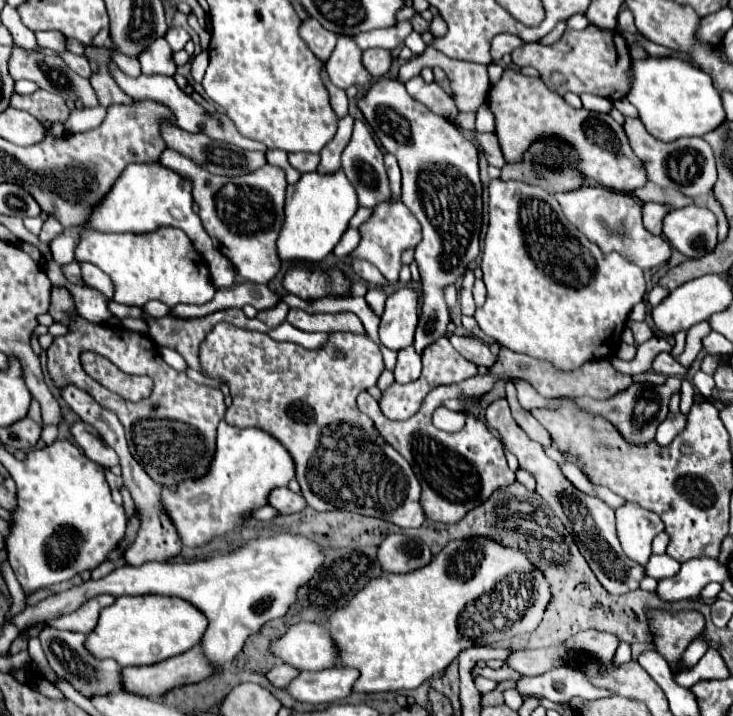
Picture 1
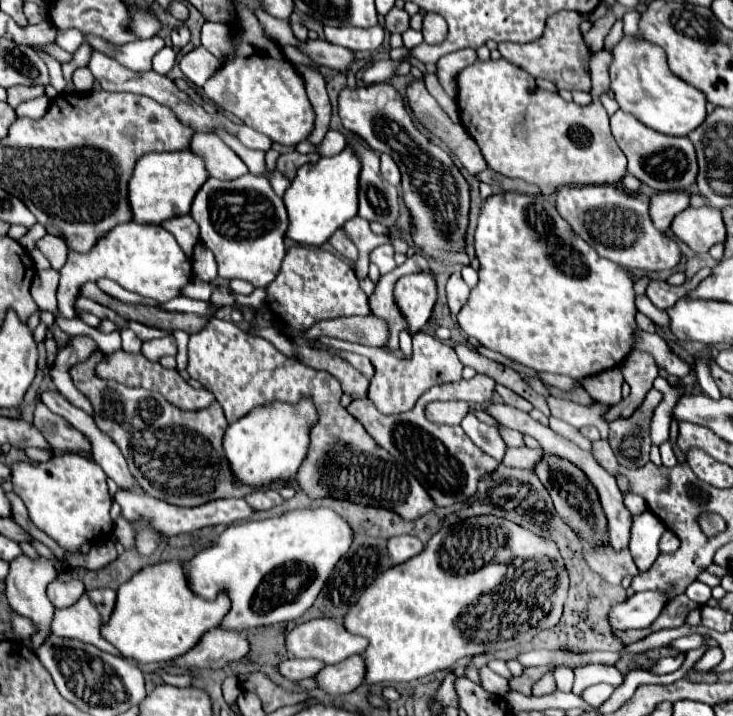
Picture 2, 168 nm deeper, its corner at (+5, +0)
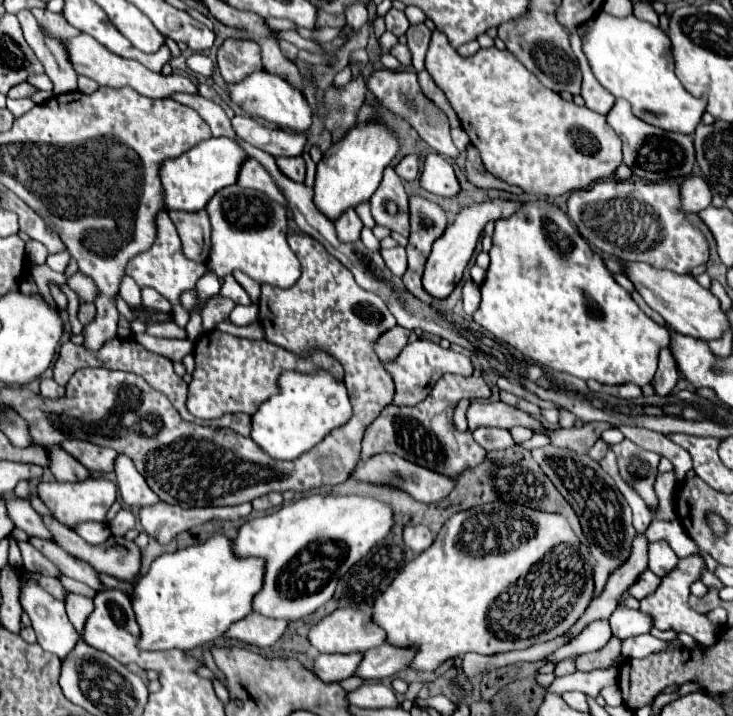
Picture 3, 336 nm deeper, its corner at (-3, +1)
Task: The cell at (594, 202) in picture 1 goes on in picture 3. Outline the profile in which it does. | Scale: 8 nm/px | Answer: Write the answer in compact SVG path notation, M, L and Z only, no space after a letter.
M602 180L594 182L588 188L574 190L568 198L568 216L576 224L578 232L592 246L600 248L606 254L612 254L626 262L646 262L658 270L670 270L674 274L690 274L692 268L706 264L710 258L710 248L704 234L694 228L680 204L680 184L676 182L654 182L644 184L640 180Z

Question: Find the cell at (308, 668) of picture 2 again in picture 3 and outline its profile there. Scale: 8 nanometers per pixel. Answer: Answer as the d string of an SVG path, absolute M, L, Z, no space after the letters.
M352 652L352 654L320 654L314 662L316 676L326 682L342 682L350 676L356 674L356 668L362 662L362 652Z

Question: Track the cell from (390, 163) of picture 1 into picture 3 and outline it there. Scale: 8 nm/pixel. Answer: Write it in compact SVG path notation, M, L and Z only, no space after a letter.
M410 154L410 156L406 156L394 170L396 170L396 174L398 174L400 178L404 178L404 180L414 180L414 178L418 178L418 174L420 174L420 164L422 164L420 156L418 156L418 154Z

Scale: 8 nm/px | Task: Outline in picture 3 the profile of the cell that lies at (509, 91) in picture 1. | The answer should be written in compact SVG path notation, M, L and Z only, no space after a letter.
M434 30L426 54L426 70L458 114L472 146L480 152L484 168L492 176L522 188L530 196L562 196L596 180L610 178L622 164L622 144L616 132L608 128L606 116L600 116L586 106L566 102L556 92L544 88L508 50L498 50L496 46L480 48L474 56L464 58L448 44L448 40L444 40L442 32Z

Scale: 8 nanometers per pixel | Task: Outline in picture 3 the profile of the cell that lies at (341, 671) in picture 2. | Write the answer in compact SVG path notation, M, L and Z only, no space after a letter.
M382 644L364 654L356 676L364 680L382 680L386 676L394 676L400 670L408 668L416 656L416 648L396 648L392 644Z

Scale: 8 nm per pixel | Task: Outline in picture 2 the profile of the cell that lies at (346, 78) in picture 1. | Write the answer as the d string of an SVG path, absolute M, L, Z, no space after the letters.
M376 25L364 29L336 29L336 27L324 27L326 41L340 45L350 50L371 51L376 50L384 40L384 27Z

